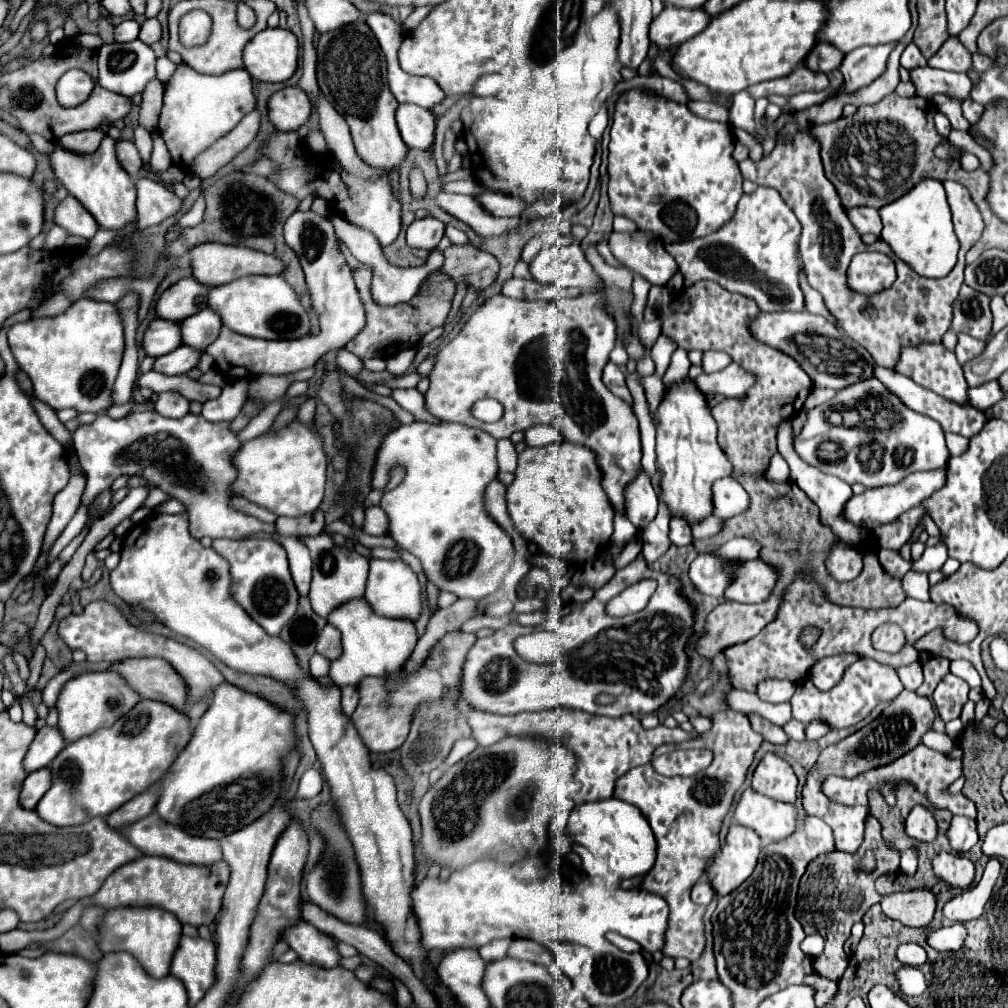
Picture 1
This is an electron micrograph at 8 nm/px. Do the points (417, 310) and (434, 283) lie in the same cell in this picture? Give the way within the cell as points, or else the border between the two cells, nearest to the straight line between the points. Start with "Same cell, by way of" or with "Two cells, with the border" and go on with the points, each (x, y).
Same cell, by way of (432, 299)

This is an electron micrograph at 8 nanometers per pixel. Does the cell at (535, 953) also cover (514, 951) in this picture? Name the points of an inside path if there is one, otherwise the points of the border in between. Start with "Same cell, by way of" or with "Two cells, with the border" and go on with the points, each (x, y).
Same cell, by way of (525, 955)

